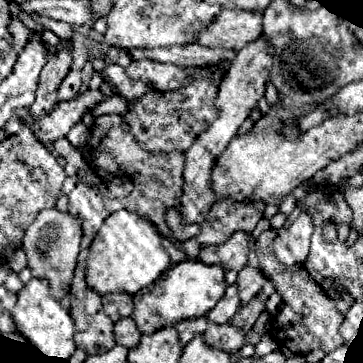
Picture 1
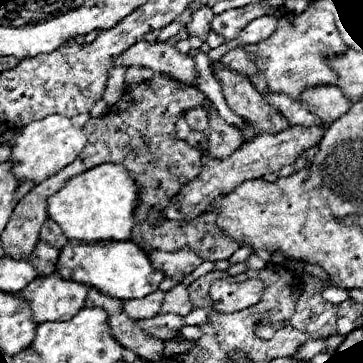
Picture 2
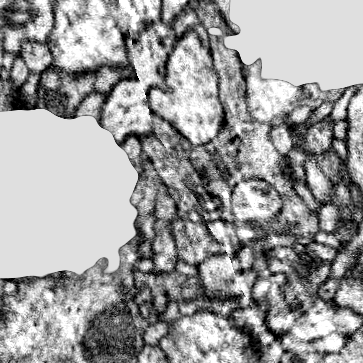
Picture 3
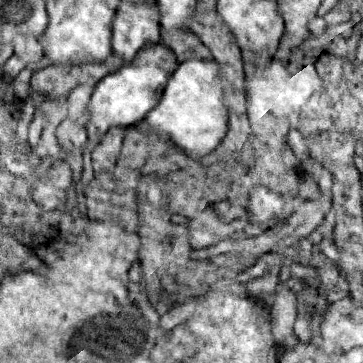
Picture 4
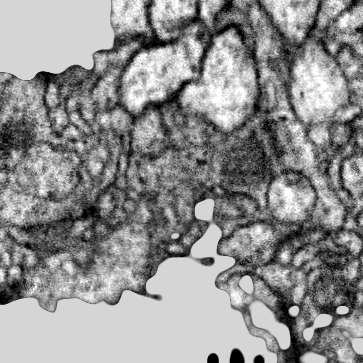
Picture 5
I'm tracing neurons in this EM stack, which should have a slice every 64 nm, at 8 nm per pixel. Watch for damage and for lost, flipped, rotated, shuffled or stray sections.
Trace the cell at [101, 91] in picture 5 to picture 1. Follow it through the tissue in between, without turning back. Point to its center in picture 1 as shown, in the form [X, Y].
[223, 312]

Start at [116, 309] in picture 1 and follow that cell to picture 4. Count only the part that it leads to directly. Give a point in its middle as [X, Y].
[200, 52]

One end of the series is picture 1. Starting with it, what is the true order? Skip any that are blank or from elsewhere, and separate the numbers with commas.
1, 2, 4, 3, 5

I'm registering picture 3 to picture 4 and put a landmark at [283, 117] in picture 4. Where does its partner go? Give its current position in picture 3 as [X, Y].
[264, 116]

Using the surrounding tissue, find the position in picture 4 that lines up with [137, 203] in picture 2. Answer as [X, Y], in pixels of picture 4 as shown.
[177, 141]

